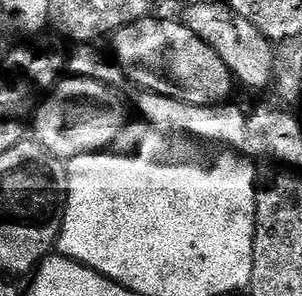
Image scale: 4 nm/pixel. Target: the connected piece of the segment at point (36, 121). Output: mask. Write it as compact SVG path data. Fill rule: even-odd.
M65 76L36 106L36 112L30 122L34 140L46 147L50 155L59 157L65 163L87 153L111 150L115 146L112 144L122 137L126 129L124 101L112 87L109 82L95 81L93 77Z

